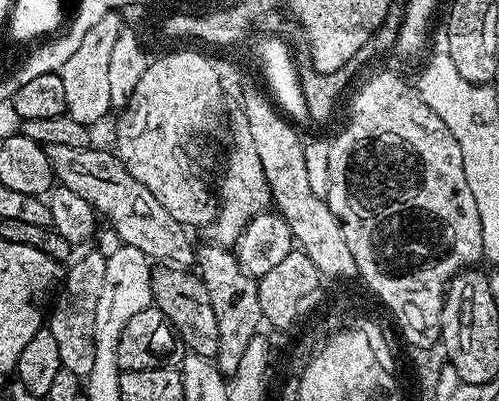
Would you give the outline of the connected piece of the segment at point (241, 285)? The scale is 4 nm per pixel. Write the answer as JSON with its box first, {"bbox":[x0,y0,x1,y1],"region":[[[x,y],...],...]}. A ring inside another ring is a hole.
{"bbox":[195,241,264,377],"region":[[[211,241],[205,244],[204,248],[201,246],[197,250],[195,266],[198,268],[200,278],[209,287],[210,305],[214,305],[214,317],[218,317],[218,349],[220,352],[217,353],[214,362],[223,375],[231,377],[242,361],[242,353],[246,353],[246,345],[250,345],[250,341],[261,330],[260,327],[264,323],[262,304],[258,302],[258,282],[242,269],[242,265],[236,260],[235,250],[219,246]]]}

